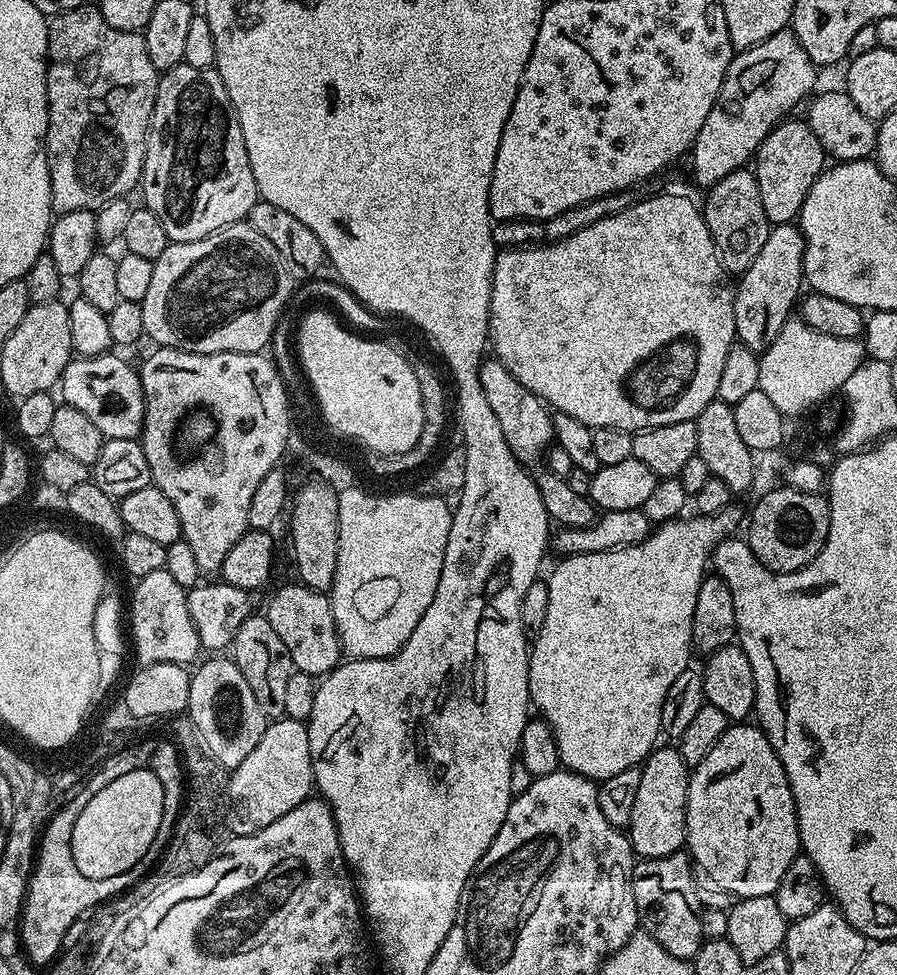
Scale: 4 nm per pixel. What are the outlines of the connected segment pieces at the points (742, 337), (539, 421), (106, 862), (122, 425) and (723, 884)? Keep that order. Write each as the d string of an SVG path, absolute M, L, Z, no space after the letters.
M795 223L778 224L768 229L768 237L762 250L758 250L758 258L750 262L750 266L739 277L740 288L735 289L734 295L734 326L736 327L736 339L739 343L746 345L751 352L757 354L766 351L770 342L778 338L778 330L793 315L798 301L801 299L800 284L805 283L804 278L804 236Z
M485 359L480 365L480 381L486 394L486 402L490 405L490 410L494 410L498 426L502 426L502 434L506 434L510 450L525 466L533 466L539 460L541 463L554 440L552 412L548 405L530 390L526 390L522 382L513 378L501 360Z
M149 767L115 778L106 790L98 790L82 810L74 825L72 853L74 862L86 878L113 877L130 870L149 849L162 821L162 782Z
M112 355L76 356L69 360L60 376L58 392L63 403L70 404L74 410L82 410L82 414L86 414L86 418L98 426L105 440L134 440L144 430L144 395L140 374L122 357Z
M736 722L724 731L722 738L714 742L714 750L702 758L691 769L688 778L688 797L686 798L686 848L694 861L695 867L700 868L709 877L711 883L717 884L722 890L726 890L733 898L758 898L759 896L775 896L778 890L778 882L782 882L782 874L794 862L796 856L801 855L800 835L798 834L798 818L796 817L796 807L794 806L794 794L790 790L790 782L786 778L786 770L782 762L778 762L778 754L774 754L774 746L766 738L763 728L752 722Z

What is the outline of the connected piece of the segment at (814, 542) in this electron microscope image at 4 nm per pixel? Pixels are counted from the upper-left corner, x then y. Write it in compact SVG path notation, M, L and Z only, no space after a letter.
M787 486L779 487L757 502L748 524L746 544L769 572L793 572L806 567L826 542L828 501L823 495L811 496Z

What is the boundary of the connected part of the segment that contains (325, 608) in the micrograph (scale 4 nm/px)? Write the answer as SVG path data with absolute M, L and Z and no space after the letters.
M291 582L280 588L268 600L266 615L270 626L274 626L278 638L292 659L292 667L297 672L305 672L313 678L323 678L341 663L342 649L334 626L332 601L323 592L307 588L305 584Z

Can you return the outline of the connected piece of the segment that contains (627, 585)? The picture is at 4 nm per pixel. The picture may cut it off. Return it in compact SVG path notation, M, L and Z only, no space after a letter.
M729 506L723 508L718 514L713 516L701 516L699 514L692 514L689 520L685 518L677 518L668 520L661 523L655 530L649 532L646 539L640 544L634 546L626 546L625 548L612 548L608 552L591 552L590 554L578 554L577 556L565 556L559 562L560 565L552 572L552 577L547 577L546 583L548 585L548 593L550 594L550 607L546 609L546 622L542 622L542 630L531 641L530 651L528 654L528 695L531 703L536 708L539 715L552 727L552 733L554 738L558 742L558 754L560 755L560 763L567 771L576 772L579 776L585 776L588 780L595 780L597 782L605 780L606 778L614 778L614 774L619 774L621 770L630 770L632 767L643 765L644 759L651 754L653 748L657 747L658 741L661 739L662 729L660 726L660 719L662 718L662 702L666 702L666 690L670 690L670 685L674 683L674 678L678 674L682 674L682 670L686 670L690 667L691 656L694 656L694 649L692 647L692 623L694 622L694 602L698 602L698 590L702 586L706 575L706 569L709 567L712 553L715 552L717 546L722 543L723 540L729 539L733 535L732 532L740 524L740 512L736 509L736 506Z

